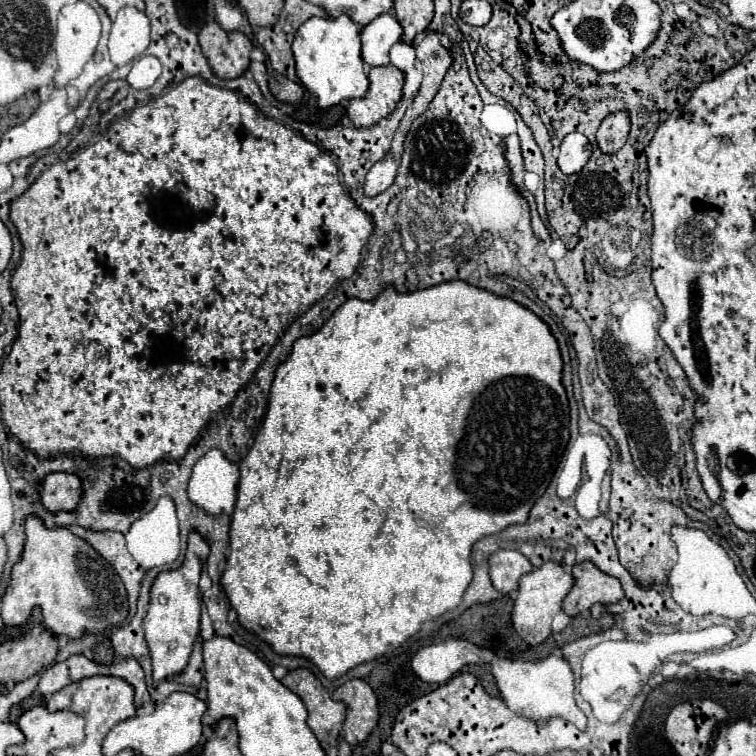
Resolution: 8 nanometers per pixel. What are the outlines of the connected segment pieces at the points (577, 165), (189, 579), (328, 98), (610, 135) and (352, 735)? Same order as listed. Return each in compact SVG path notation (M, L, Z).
M570 133L562 139L558 153L558 167L564 175L578 173L590 159L592 147L582 133Z
M188 549L182 567L176 571L160 573L150 589L150 607L144 617L144 633L152 657L154 683L160 683L166 677L180 675L188 665L192 647L200 633L200 611L202 611L198 595L200 573L202 573L202 561L196 557L192 549Z
M348 17L308 19L292 43L296 59L296 77L316 99L320 109L330 109L346 99L362 99L368 93L368 77L360 57L360 27Z
M618 111L618 113L612 113L610 117L606 117L602 121L600 129L596 131L596 141L598 141L600 151L606 153L606 155L612 155L612 153L620 151L626 143L628 131L630 131L628 113Z
M352 679L332 693L334 701L346 703L344 739L350 747L366 741L378 723L378 699L372 687L362 679Z

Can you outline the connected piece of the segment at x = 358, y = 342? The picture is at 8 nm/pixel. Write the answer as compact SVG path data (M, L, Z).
M446 281L428 289L420 289L414 293L404 293L400 295L394 287L386 287L386 291L382 291L374 301L362 301L362 299L348 299L338 311L334 311L334 315L324 323L324 327L314 333L312 337L302 337L294 343L292 353L288 355L286 363L282 363L276 369L276 377L270 389L270 401L268 401L268 411L266 417L262 421L262 429L256 435L256 441L250 449L250 453L242 459L240 463L240 481L238 481L238 499L236 499L236 507L232 513L232 521L230 521L230 553L228 553L228 561L226 561L226 571L222 575L222 587L224 593L230 601L230 605L234 607L234 611L238 613L238 623L254 633L258 639L262 639L264 643L268 643L274 653L278 655L292 655L292 657L304 657L308 661L312 661L326 679L338 679L344 673L348 673L352 667L378 659L384 653L394 651L396 647L400 647L406 639L410 639L412 635L416 635L422 627L424 621L432 621L440 615L444 615L450 609L456 609L462 601L462 595L466 591L466 587L472 581L472 565L470 565L470 551L472 545L482 537L482 535L494 535L504 531L510 525L516 523L524 523L528 519L530 507L536 503L536 499L546 491L554 469L558 467L558 463L562 461L562 455L566 451L568 439L570 439L570 431L568 431L568 401L566 401L566 391L562 387L562 357L558 351L558 343L552 337L548 325L544 321L540 321L532 311L528 311L526 307L518 305L512 299L506 297L498 297L490 291L472 287L464 281Z

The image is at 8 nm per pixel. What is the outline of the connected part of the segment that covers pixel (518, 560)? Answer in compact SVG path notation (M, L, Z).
M500 549L492 553L488 557L488 565L490 565L490 579L494 589L498 589L504 595L516 591L518 579L532 571L530 561L522 553L510 549Z

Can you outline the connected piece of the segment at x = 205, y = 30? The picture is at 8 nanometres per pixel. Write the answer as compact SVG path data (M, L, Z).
M208 19L198 31L202 55L220 79L236 79L250 65L250 39L240 31L224 31L214 19Z

